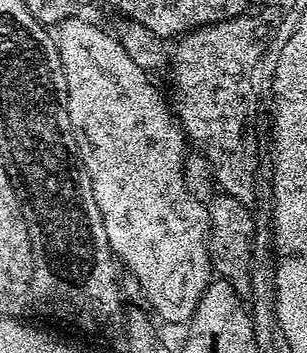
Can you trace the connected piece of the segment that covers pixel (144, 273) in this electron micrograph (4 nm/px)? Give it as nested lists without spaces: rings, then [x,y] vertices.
[[[73,16],[67,20],[60,21],[56,25],[56,43],[58,53],[62,59],[62,69],[66,75],[66,85],[68,86],[68,118],[72,122],[72,130],[76,138],[76,146],[80,150],[82,165],[88,170],[90,181],[92,182],[92,194],[96,198],[96,206],[100,206],[100,214],[104,222],[104,230],[108,234],[110,251],[123,265],[132,270],[135,281],[146,285],[147,292],[154,297],[154,303],[158,305],[158,311],[162,312],[166,320],[182,320],[190,308],[194,308],[194,300],[198,300],[198,292],[202,291],[202,284],[206,282],[206,252],[202,252],[202,228],[206,228],[207,219],[210,217],[210,209],[206,204],[200,208],[198,205],[203,202],[201,199],[194,204],[198,198],[196,195],[192,200],[186,200],[186,193],[191,190],[191,185],[182,188],[182,182],[178,176],[178,152],[188,152],[188,141],[178,140],[178,134],[182,129],[174,132],[175,126],[179,123],[174,121],[173,112],[170,111],[170,105],[167,97],[164,95],[155,81],[150,80],[147,71],[136,66],[132,58],[128,56],[128,50],[125,49],[123,41],[116,38],[113,40],[110,32],[105,32],[99,25],[93,24],[81,16]]]

